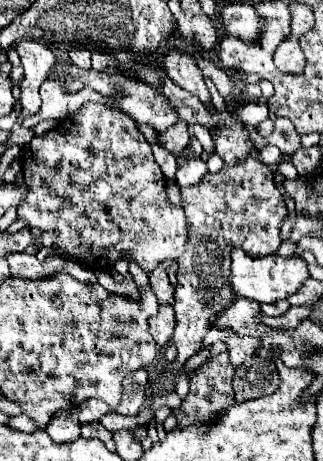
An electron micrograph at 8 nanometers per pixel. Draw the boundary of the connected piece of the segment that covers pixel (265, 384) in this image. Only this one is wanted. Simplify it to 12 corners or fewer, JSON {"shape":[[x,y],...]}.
{"shape":[[250,356],[236,366],[236,402],[270,396],[280,386],[276,364]]}

